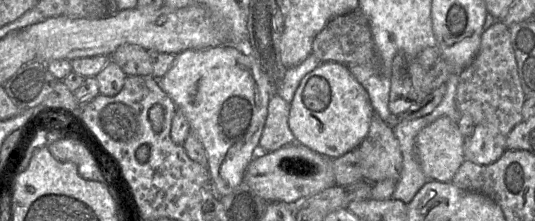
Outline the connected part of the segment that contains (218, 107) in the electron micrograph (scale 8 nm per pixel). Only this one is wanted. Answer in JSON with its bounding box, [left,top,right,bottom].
[157,45,275,200]

